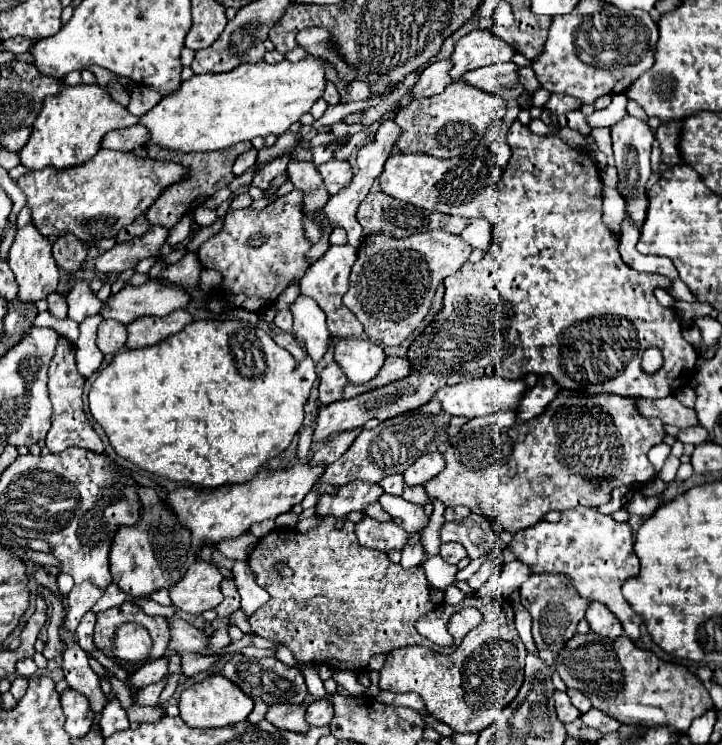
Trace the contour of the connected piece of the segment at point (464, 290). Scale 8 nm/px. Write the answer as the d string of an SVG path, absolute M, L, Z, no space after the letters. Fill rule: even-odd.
M518 120L508 130L508 144L512 148L512 156L502 180L498 182L500 196L494 208L486 214L492 224L490 248L478 264L466 262L456 274L444 278L444 308L434 324L428 326L408 350L412 374L352 400L338 400L334 404L320 406L314 444L326 442L340 432L362 428L370 418L378 418L382 422L416 410L442 386L458 384L468 376L498 374L508 380L516 380L530 372L538 376L550 374L568 390L582 390L586 394L610 392L652 400L674 394L690 382L700 354L682 338L676 314L660 306L654 298L654 290L670 288L672 280L660 274L632 270L622 262L618 254L618 238L602 220L602 180L590 152L576 150L558 136L536 136ZM652 346L662 350L664 364L658 372L648 374L642 370L642 352Z

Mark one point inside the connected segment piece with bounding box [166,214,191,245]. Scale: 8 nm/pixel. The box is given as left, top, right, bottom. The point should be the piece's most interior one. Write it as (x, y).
(180, 231)

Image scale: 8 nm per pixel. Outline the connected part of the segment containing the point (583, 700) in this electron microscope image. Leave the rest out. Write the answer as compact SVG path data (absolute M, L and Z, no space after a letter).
M568 688L568 690L566 690L566 694L570 696L572 704L574 704L574 706L576 706L580 712L588 712L588 710L590 710L590 706L592 706L592 704L590 704L590 700L588 700L588 698L586 698L582 692Z

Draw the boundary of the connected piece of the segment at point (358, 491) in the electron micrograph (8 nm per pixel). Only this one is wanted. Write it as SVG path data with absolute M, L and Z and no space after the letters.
M350 482L346 486L342 486L336 494L324 494L318 502L318 516L346 516L352 510L364 510L366 506L378 502L378 498L382 496L382 488L378 484L370 484L370 482Z

